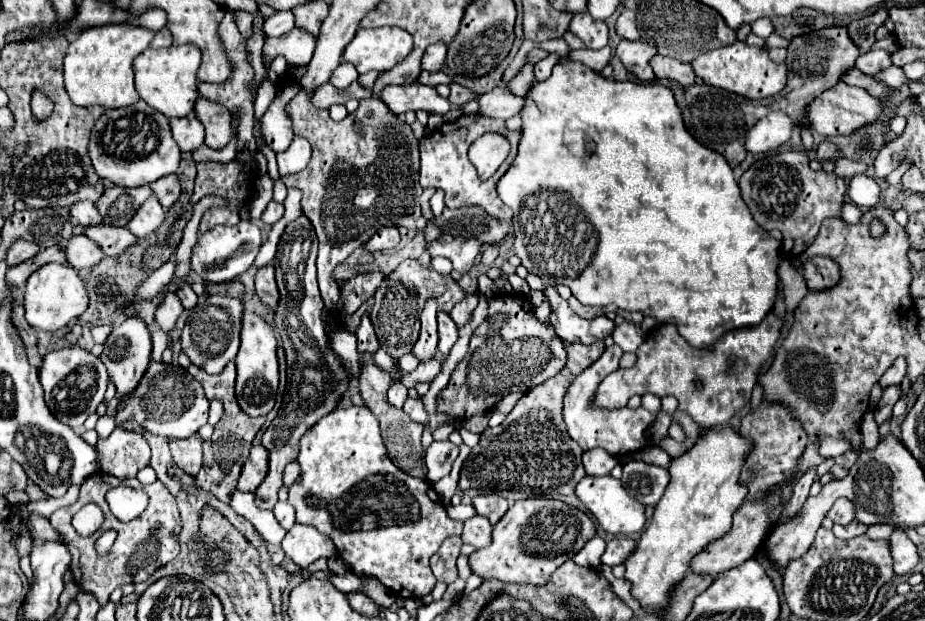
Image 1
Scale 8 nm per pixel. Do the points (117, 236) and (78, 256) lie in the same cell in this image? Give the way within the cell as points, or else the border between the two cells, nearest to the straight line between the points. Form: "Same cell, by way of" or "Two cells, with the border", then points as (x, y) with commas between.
Two cells, with the border (80, 231), (82, 231), (85, 235), (88, 235), (89, 239), (96, 241), (97, 245), (100, 245), (101, 249), (104, 249), (106, 256)

